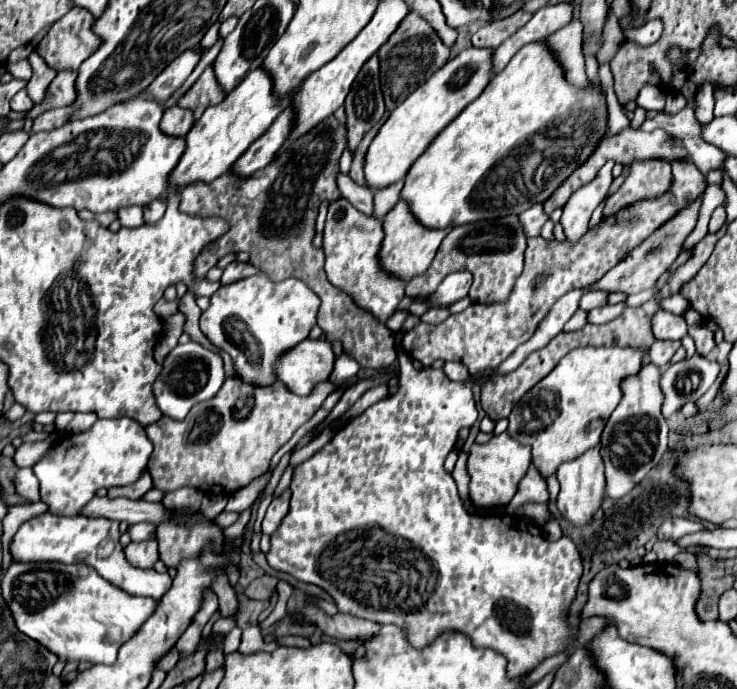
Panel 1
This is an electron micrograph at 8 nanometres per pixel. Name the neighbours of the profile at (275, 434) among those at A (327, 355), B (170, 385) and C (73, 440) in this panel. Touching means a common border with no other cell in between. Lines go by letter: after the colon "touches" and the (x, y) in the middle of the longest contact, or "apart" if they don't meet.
A: touches (300, 395)
B: touches (194, 405)
C: touches (152, 445)

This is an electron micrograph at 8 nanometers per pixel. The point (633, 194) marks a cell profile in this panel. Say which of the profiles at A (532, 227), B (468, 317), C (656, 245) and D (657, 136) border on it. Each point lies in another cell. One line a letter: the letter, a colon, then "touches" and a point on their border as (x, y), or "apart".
A: apart
B: touches (647, 199)
C: apart
D: touches (652, 159)

